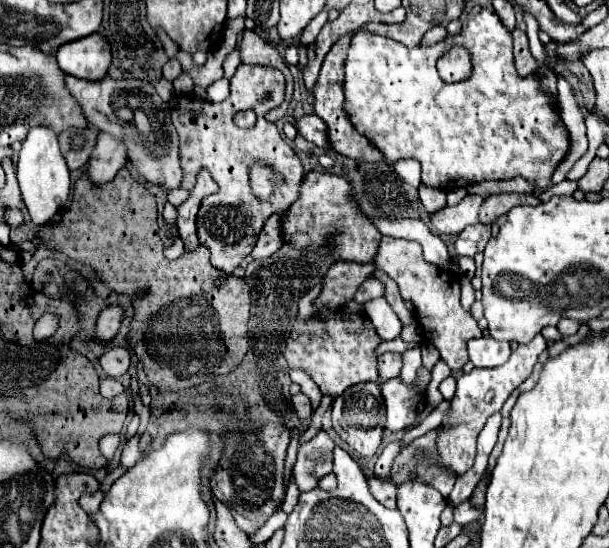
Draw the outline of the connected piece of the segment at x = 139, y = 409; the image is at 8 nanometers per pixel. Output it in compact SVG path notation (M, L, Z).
M139 394L135 401L134 408L136 409L136 413L140 416L140 420L141 420L136 434L141 435L146 431L149 419L150 419L150 410L149 410L148 406L144 406L142 404Z

